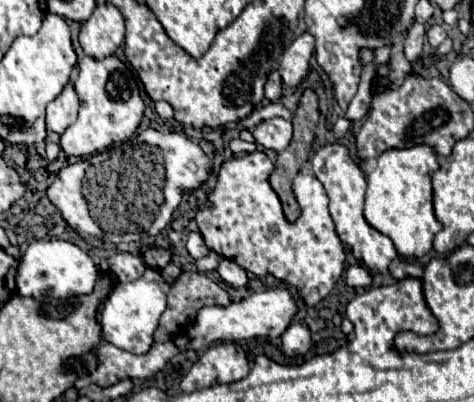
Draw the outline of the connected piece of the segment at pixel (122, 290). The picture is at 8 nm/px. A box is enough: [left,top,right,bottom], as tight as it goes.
[102,269,168,355]

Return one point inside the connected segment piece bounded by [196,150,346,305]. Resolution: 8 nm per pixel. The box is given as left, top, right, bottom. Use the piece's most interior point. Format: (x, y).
(246, 223)

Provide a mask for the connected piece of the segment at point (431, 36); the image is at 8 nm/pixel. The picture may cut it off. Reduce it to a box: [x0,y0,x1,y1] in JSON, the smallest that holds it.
[426,25,448,49]

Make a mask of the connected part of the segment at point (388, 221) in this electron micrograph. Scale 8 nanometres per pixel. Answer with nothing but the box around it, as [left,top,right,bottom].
[364,145,442,257]

